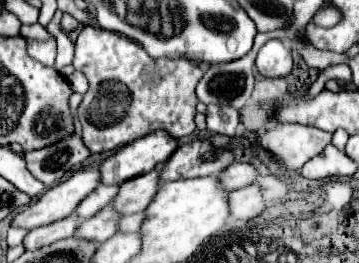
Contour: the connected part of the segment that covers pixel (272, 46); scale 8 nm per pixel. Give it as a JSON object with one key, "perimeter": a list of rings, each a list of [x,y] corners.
{"perimeter":[[[269,40],[257,54],[257,70],[265,78],[283,78],[293,70],[293,56],[281,40]]]}

